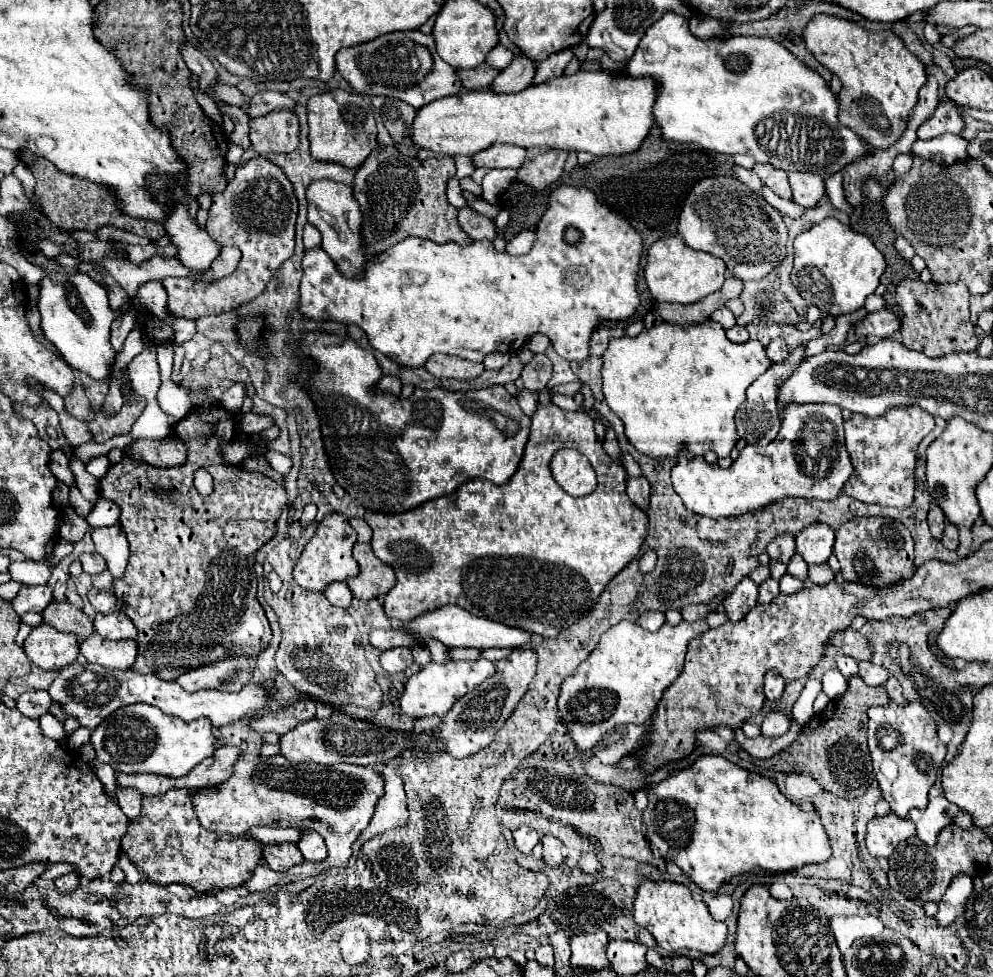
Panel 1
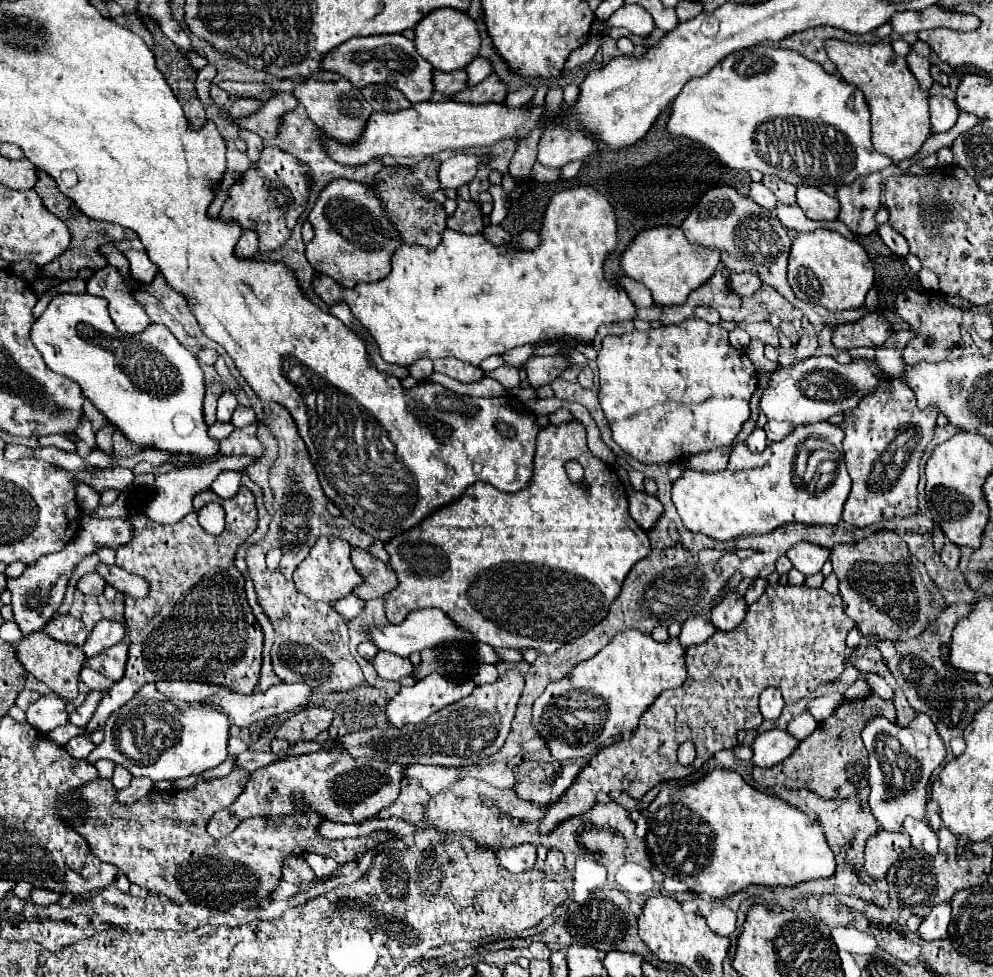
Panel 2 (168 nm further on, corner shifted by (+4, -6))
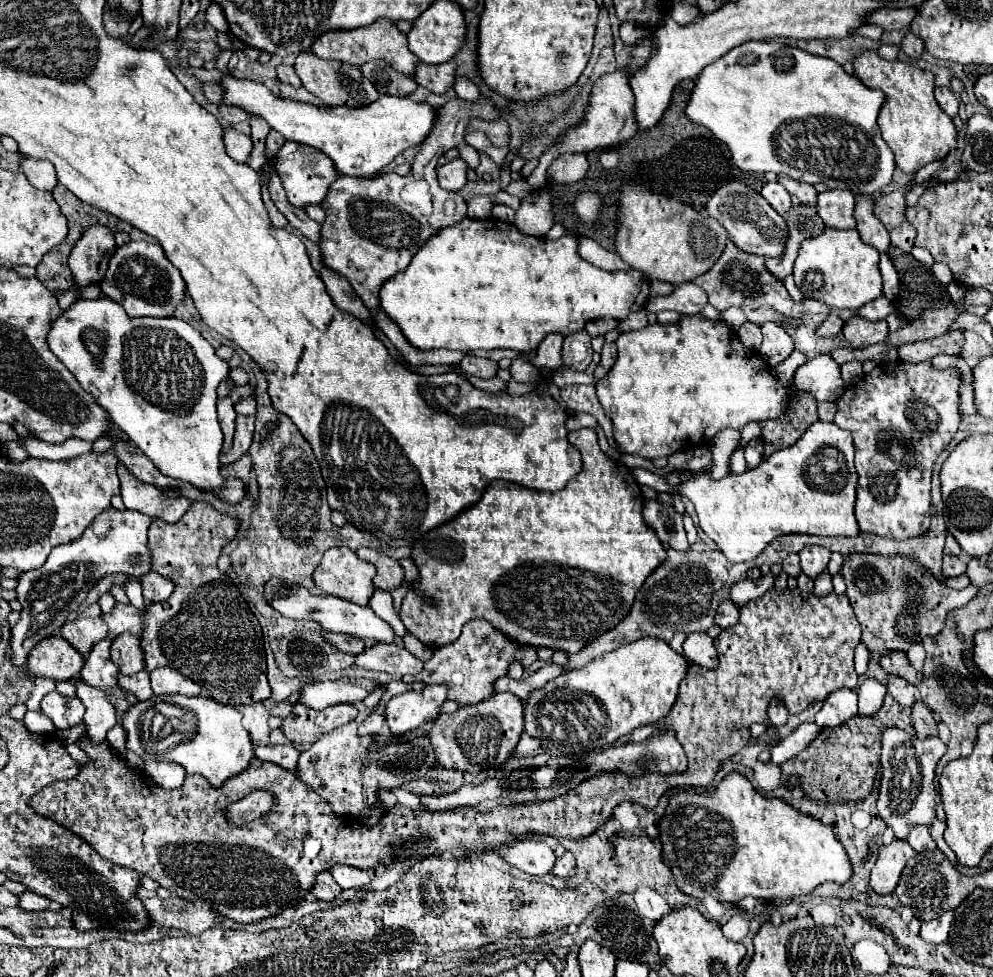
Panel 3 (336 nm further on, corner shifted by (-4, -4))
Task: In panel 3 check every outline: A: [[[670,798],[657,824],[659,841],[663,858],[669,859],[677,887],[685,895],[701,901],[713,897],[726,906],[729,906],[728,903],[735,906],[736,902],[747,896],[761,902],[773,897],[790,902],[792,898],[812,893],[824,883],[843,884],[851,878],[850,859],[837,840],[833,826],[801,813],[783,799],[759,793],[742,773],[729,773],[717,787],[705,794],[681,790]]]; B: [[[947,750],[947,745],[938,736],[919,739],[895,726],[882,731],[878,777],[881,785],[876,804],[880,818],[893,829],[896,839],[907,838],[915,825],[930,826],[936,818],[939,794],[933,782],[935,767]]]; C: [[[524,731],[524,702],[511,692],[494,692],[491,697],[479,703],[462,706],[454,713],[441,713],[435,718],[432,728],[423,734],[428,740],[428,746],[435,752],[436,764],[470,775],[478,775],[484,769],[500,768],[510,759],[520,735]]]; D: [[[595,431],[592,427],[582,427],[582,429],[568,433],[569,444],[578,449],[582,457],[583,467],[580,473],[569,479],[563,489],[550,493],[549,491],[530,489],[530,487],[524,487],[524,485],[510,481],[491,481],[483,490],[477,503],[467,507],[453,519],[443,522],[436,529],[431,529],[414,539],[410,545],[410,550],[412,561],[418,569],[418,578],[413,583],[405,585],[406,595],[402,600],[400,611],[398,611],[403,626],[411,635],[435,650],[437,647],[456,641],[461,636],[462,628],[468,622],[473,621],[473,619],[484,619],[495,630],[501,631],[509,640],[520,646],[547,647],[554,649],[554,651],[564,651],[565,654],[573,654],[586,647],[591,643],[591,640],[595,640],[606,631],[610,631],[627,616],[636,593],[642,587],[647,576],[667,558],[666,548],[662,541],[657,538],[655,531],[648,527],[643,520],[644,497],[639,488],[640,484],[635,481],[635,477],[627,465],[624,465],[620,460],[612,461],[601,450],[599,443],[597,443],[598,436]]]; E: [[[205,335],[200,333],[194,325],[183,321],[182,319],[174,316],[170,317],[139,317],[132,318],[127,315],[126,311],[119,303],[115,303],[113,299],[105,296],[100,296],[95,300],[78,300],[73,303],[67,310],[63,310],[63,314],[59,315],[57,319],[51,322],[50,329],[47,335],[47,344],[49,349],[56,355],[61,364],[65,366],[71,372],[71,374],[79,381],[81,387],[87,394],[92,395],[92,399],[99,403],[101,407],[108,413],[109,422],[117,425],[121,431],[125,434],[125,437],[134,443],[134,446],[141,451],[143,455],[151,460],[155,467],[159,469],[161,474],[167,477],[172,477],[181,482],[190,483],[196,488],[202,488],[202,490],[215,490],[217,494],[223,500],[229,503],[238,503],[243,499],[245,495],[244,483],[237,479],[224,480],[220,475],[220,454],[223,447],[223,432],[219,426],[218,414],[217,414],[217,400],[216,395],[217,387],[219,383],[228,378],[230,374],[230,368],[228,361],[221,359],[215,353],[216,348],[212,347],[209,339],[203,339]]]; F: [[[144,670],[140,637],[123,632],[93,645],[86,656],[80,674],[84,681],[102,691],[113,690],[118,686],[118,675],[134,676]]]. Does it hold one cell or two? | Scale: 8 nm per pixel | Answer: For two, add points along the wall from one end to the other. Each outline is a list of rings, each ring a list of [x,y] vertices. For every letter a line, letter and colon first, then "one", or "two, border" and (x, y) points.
A: one
B: one
C: one
D: one
E: one
F: two, border (112, 638), (109, 657), (120, 673)

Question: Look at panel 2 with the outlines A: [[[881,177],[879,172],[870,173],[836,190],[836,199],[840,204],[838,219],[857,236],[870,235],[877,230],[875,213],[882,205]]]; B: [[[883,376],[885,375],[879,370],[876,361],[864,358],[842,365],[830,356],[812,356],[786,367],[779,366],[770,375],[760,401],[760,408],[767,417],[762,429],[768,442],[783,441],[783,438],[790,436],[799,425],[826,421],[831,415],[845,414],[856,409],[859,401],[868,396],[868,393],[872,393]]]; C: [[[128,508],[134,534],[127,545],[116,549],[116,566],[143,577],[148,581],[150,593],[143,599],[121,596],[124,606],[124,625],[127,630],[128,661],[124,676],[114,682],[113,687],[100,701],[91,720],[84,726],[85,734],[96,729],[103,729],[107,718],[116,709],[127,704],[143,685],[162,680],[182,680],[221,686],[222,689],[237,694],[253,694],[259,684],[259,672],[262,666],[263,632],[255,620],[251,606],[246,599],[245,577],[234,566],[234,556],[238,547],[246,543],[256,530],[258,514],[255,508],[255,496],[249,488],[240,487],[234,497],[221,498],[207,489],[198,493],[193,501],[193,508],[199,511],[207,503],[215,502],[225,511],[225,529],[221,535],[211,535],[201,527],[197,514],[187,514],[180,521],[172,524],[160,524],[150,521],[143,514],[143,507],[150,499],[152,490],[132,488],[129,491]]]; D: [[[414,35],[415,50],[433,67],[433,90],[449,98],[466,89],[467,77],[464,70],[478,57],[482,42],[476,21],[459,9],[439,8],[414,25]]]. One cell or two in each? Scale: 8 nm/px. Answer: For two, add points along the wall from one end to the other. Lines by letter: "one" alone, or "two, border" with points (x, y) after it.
A: one
B: one
C: one
D: two, border (464, 69), (457, 68), (448, 72), (434, 70)

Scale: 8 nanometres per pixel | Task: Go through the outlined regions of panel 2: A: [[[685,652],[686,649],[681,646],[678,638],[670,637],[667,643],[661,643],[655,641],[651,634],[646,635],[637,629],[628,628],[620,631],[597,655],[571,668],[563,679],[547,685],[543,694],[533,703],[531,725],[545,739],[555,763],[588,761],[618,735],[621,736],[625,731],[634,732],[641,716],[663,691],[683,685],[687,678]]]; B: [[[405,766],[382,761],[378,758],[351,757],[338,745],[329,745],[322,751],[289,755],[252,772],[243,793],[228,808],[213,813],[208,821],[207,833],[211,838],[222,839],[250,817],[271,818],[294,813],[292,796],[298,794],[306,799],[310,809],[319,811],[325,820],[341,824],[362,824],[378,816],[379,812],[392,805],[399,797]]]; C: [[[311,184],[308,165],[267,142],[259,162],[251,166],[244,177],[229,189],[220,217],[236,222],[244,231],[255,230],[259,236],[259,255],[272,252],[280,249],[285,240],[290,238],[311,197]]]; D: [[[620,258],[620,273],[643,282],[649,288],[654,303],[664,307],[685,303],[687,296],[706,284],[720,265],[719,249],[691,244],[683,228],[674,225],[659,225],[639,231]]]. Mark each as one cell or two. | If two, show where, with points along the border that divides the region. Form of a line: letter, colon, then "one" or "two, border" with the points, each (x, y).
A: one
B: one
C: one
D: one

